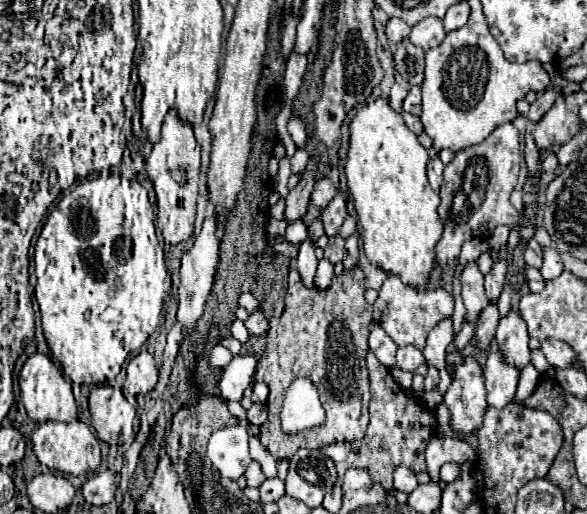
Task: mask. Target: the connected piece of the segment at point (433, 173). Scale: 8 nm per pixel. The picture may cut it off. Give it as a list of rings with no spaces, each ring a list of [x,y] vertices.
[[[436,156],[436,158],[432,158],[430,162],[428,162],[428,180],[430,180],[430,186],[438,192],[438,188],[440,188],[440,184],[442,184],[442,170],[444,170],[444,164],[440,162],[440,158]]]

